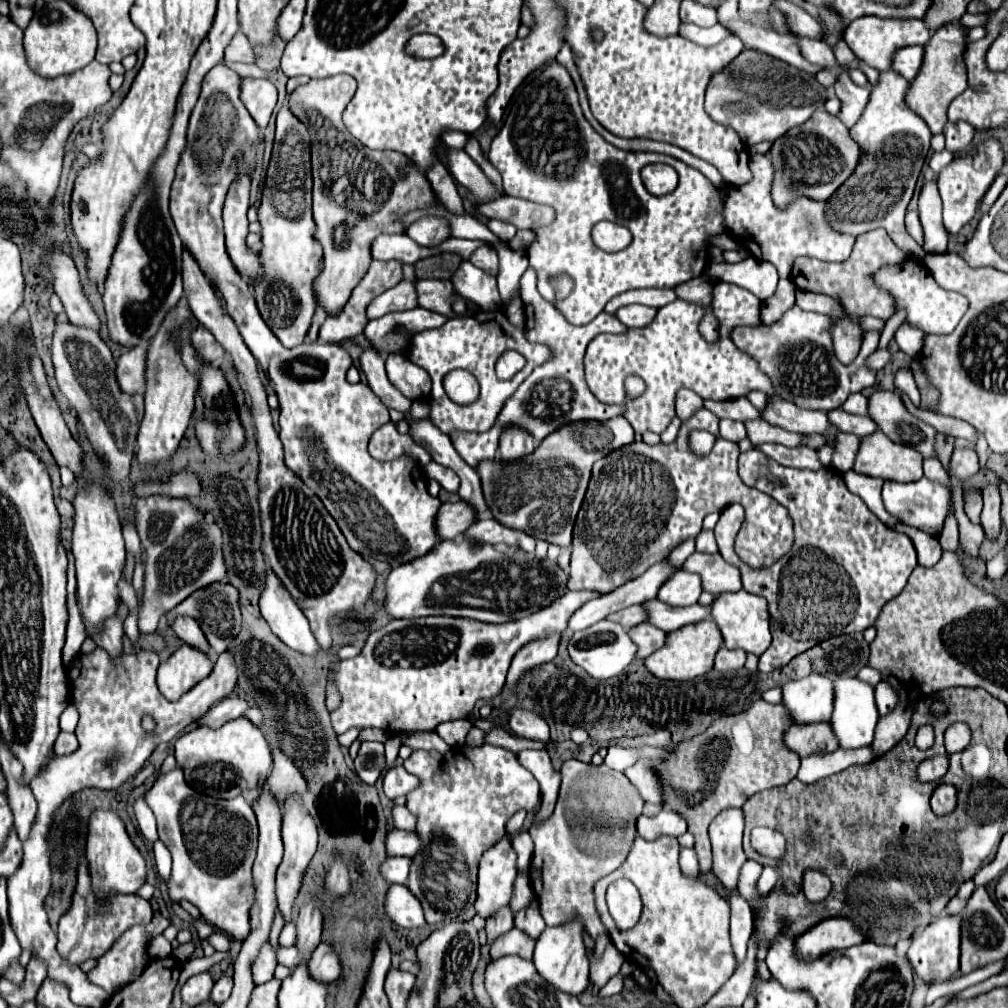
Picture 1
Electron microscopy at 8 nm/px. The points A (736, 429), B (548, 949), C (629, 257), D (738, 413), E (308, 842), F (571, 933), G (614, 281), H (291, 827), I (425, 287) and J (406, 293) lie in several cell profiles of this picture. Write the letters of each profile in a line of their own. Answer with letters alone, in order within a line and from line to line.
A
B F
C G
D
E H
I
J

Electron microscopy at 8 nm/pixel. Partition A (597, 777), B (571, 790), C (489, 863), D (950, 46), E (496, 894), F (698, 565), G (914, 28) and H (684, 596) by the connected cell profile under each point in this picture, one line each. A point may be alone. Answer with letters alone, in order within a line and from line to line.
A B
C E
D
F
G
H

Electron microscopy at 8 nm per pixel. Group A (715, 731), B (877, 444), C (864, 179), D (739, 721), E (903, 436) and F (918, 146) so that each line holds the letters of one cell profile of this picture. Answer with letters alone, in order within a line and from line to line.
A D
B
C F
E

